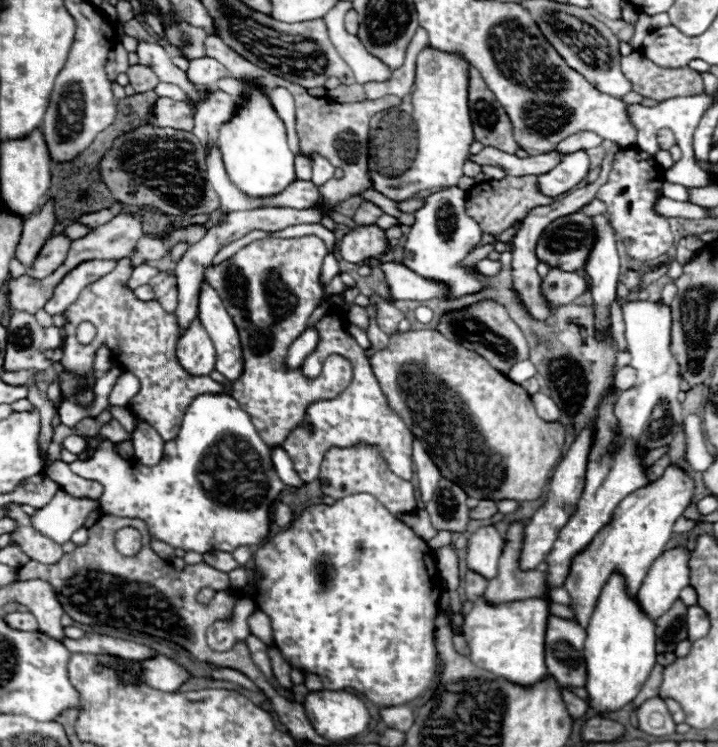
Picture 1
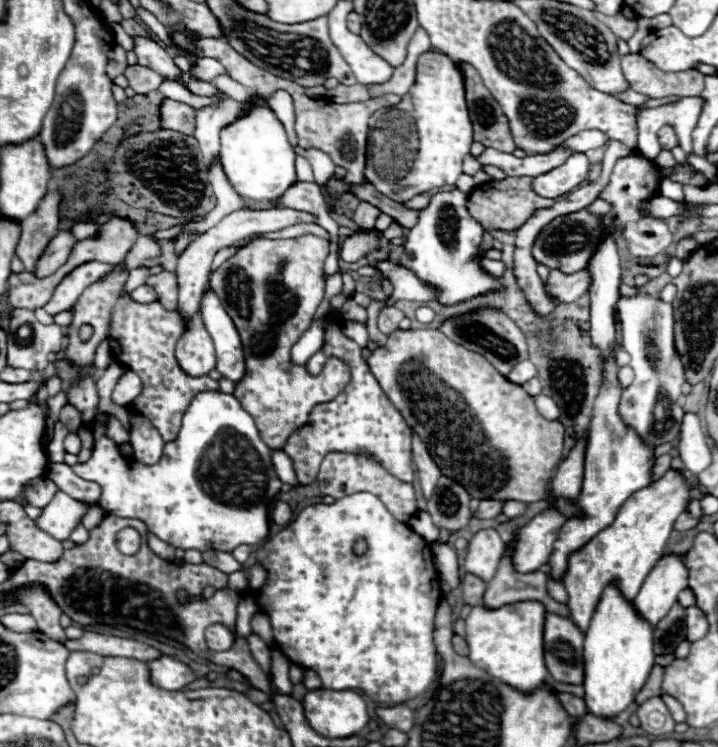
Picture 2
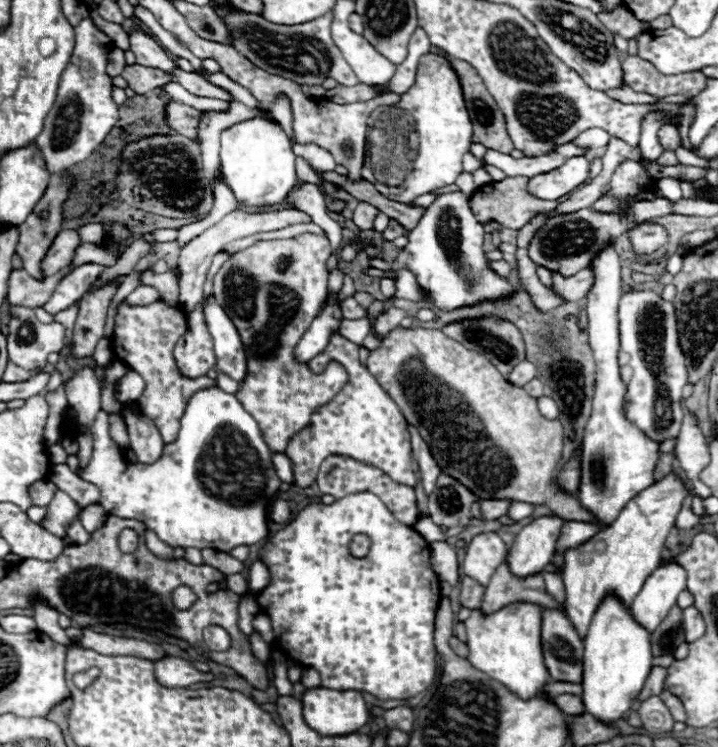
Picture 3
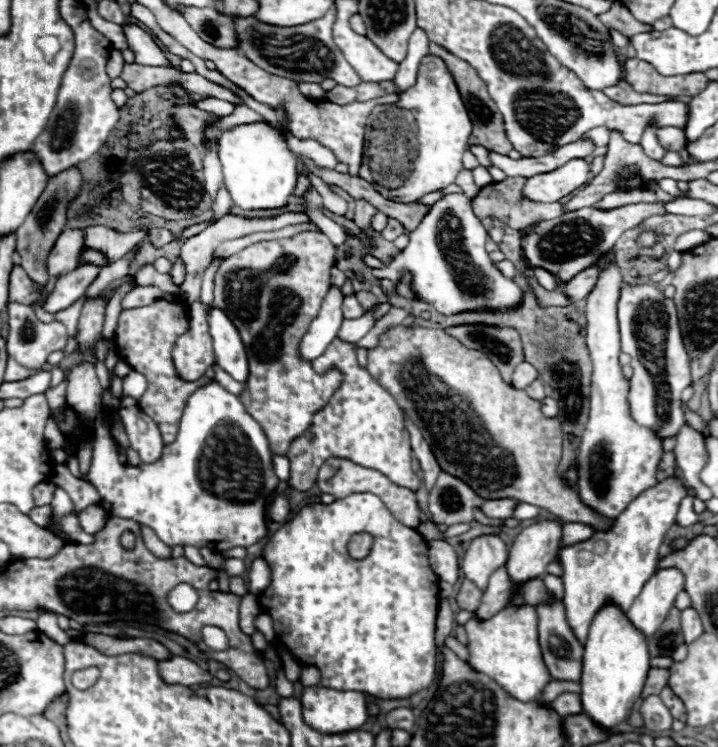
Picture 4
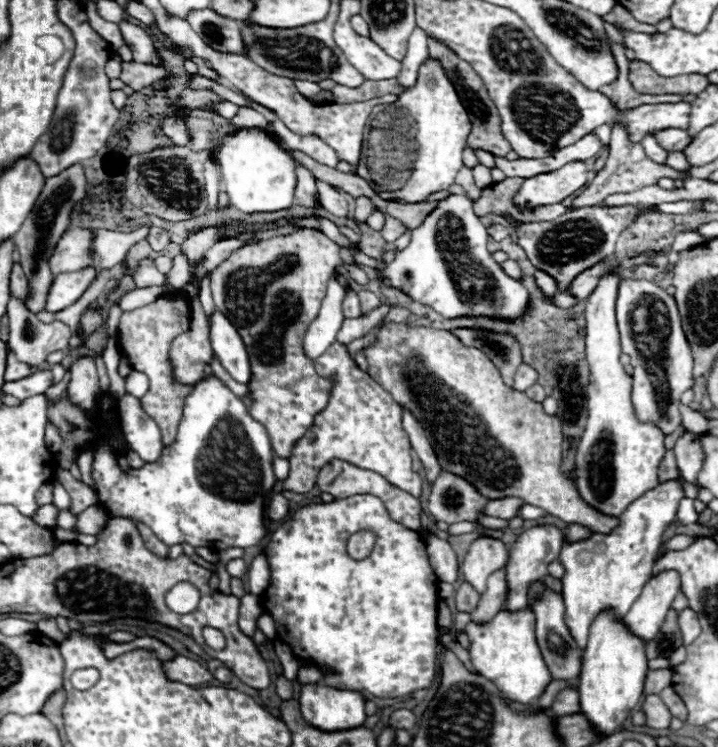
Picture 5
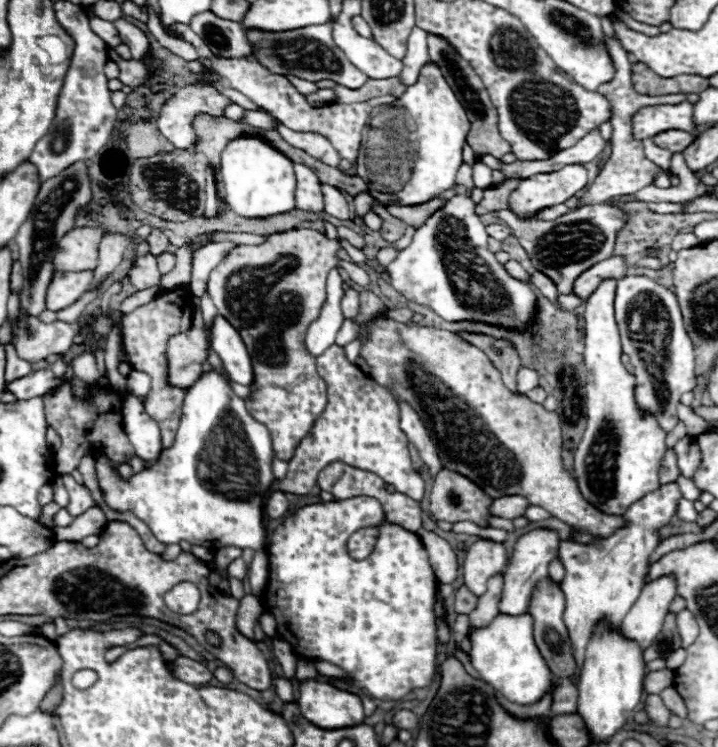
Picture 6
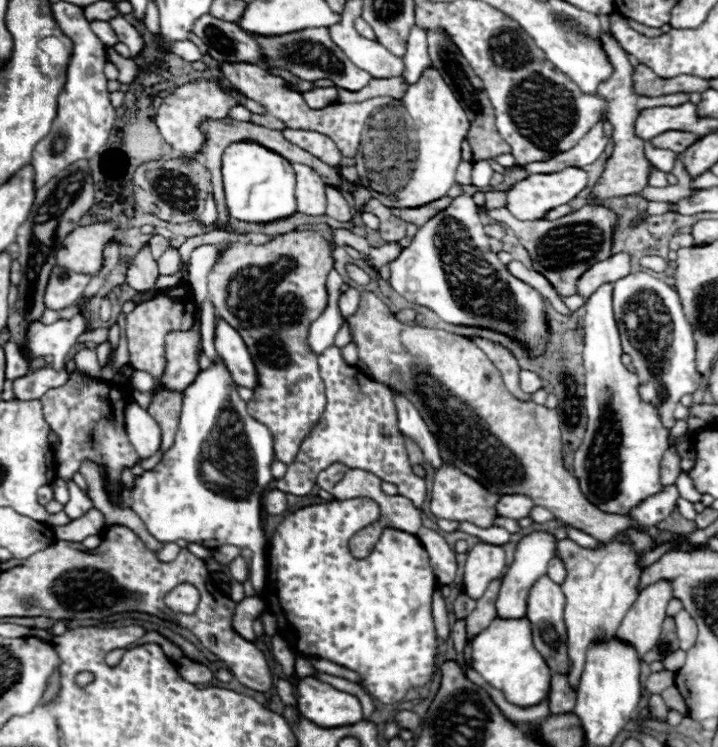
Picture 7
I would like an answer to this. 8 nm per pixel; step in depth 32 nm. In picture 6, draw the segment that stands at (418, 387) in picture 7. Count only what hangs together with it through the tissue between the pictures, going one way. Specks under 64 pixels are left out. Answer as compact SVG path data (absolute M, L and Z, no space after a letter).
M366 290L360 292L360 312L354 318L360 324L360 356L370 366L368 374L378 384L386 386L396 398L408 400L410 406L416 408L418 416L422 416L422 422L426 424L430 436L434 436L442 466L462 472L470 480L478 482L478 486L482 486L494 498L514 494L524 496L530 500L530 504L546 508L554 518L592 536L610 538L618 528L624 528L626 520L622 516L604 514L596 506L592 506L580 494L576 478L568 470L564 470L560 456L562 432L556 412L548 412L542 404L536 404L530 398L512 394L504 386L500 372L494 368L488 356L480 348L464 342L458 334L396 322L386 316L384 308L386 306L376 294Z

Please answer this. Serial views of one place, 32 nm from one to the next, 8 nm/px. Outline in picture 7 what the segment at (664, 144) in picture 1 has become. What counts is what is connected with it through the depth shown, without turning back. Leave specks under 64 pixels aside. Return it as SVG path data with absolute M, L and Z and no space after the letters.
M664 132L662 136L656 136L652 142L654 148L672 150L672 152L684 152L688 146L698 142L700 136L694 136L692 132Z

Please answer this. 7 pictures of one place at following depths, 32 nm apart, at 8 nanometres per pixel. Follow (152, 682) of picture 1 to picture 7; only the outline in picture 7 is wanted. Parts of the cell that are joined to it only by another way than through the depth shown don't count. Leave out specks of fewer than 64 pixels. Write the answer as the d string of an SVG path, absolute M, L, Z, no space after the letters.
M182 658L178 662L178 670L184 676L184 680L188 680L192 684L204 684L204 682L210 682L214 678L214 672L208 666L196 664L190 658Z

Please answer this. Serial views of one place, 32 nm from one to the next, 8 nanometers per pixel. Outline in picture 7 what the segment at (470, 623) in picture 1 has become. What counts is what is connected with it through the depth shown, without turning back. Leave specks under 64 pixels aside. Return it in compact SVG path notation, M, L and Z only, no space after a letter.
M498 620L480 632L472 640L472 664L474 670L496 690L504 694L510 704L536 706L540 704L550 688L550 670L530 640L530 622L526 620Z

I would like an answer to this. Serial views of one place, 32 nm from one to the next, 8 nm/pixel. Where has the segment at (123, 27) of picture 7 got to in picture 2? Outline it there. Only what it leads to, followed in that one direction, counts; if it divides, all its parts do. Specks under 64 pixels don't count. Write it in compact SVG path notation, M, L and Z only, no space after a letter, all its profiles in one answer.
M134 36L134 52L138 56L138 64L156 70L164 81L182 84L181 70L158 42L144 36Z

